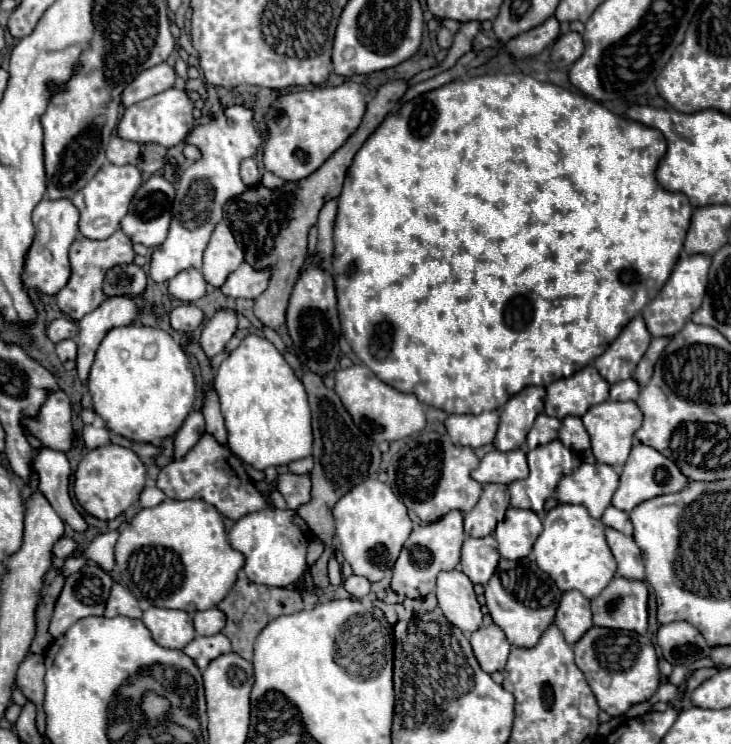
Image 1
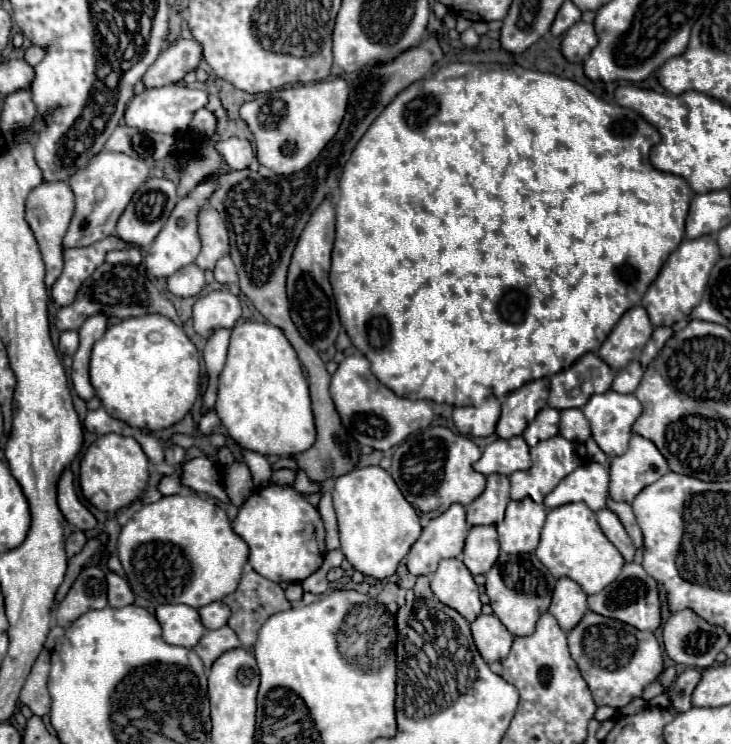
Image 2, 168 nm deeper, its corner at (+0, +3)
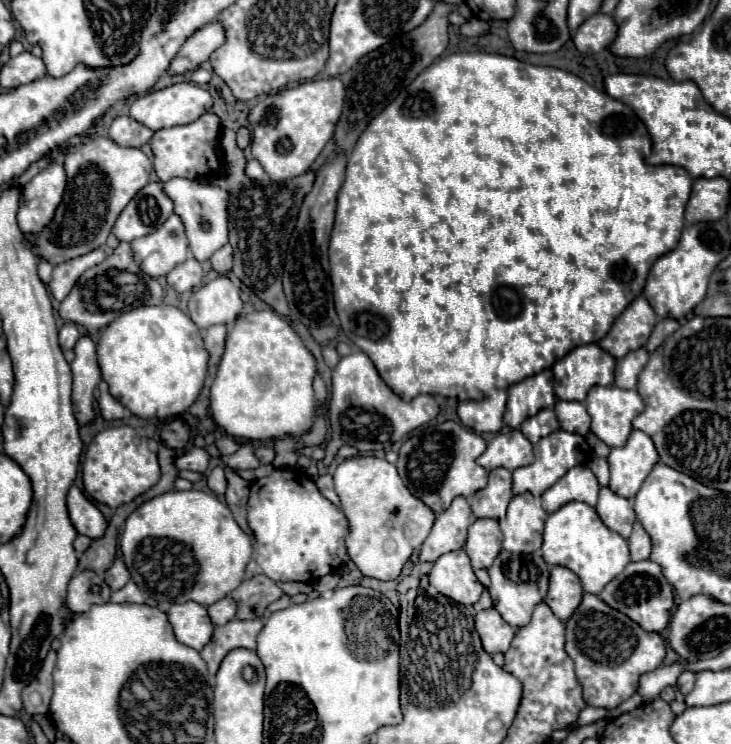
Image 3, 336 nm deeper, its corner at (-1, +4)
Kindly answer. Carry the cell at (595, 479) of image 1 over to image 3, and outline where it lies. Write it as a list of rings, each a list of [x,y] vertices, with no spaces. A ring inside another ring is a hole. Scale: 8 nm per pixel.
[[[574,466],[572,470],[568,470],[568,474],[564,474],[564,478],[560,478],[560,482],[556,482],[556,486],[552,486],[552,490],[546,490],[542,494],[544,510],[552,514],[574,500],[596,506],[598,490],[600,484],[592,470],[588,466]]]

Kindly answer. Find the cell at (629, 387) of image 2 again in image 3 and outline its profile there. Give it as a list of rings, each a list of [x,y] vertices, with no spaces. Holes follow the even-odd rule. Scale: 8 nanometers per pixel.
[[[640,348],[640,350],[632,350],[628,352],[624,358],[618,360],[616,364],[616,378],[614,378],[614,384],[618,388],[636,388],[636,380],[638,380],[638,374],[642,372],[642,368],[646,366],[650,358],[650,352],[646,348]]]

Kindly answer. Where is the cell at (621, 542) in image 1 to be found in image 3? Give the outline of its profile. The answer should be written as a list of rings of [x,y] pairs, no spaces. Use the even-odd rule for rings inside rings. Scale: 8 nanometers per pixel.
[[[602,486],[598,504],[596,504],[596,512],[610,530],[618,532],[624,538],[630,536],[636,516],[634,516],[634,508],[628,498],[620,498],[608,486]]]

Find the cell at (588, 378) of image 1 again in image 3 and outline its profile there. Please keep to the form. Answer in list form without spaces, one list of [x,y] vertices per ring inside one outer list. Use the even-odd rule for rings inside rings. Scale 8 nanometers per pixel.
[[[598,344],[576,346],[552,366],[556,398],[582,402],[592,386],[612,384],[614,364],[616,358]]]

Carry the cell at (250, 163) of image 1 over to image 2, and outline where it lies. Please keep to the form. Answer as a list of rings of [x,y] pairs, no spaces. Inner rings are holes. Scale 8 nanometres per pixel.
[[[231,137],[231,139],[221,139],[215,143],[215,151],[223,157],[223,161],[233,169],[233,171],[243,171],[251,165],[253,161],[253,149],[247,139],[241,137]]]

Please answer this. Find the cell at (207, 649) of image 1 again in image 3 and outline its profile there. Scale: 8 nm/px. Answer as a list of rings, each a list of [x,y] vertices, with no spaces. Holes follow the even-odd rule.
[[[258,618],[256,620],[232,620],[224,626],[216,626],[212,640],[200,652],[204,662],[208,664],[210,676],[218,672],[220,662],[230,650],[234,648],[256,650],[256,636],[262,630],[262,626],[264,626],[262,618],[260,620]]]

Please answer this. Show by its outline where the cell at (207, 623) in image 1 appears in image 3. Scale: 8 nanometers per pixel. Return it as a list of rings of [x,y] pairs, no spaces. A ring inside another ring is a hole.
[[[226,596],[218,602],[214,602],[212,606],[208,606],[208,616],[210,616],[212,624],[222,626],[222,624],[236,618],[236,602],[230,596]]]

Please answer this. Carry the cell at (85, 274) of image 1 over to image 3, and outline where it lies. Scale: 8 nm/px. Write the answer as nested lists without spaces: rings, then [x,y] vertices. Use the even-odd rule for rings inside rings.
[[[98,248],[98,250],[92,250],[92,252],[84,254],[84,256],[80,256],[80,258],[74,258],[74,260],[68,260],[68,262],[62,262],[62,264],[54,266],[54,278],[52,278],[52,282],[48,284],[52,296],[54,296],[58,302],[62,302],[62,300],[68,296],[68,292],[72,290],[72,286],[76,284],[76,280],[78,280],[88,268],[96,266],[96,264],[102,262],[104,258],[106,258],[104,250]]]

